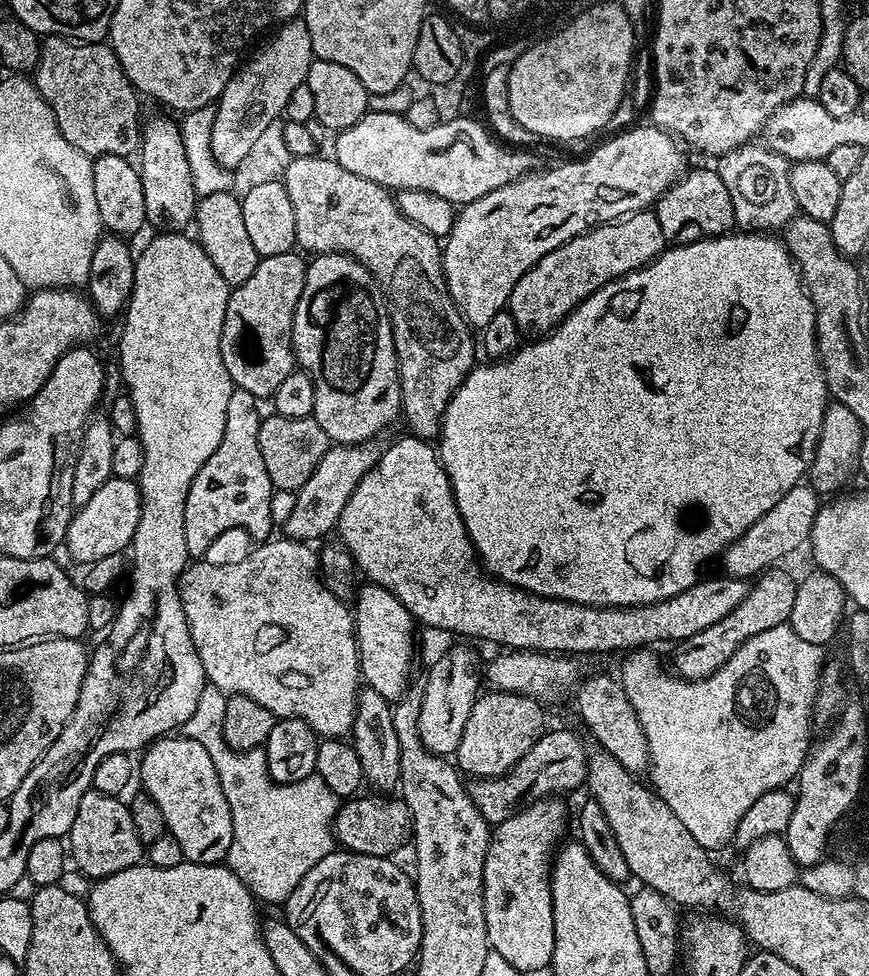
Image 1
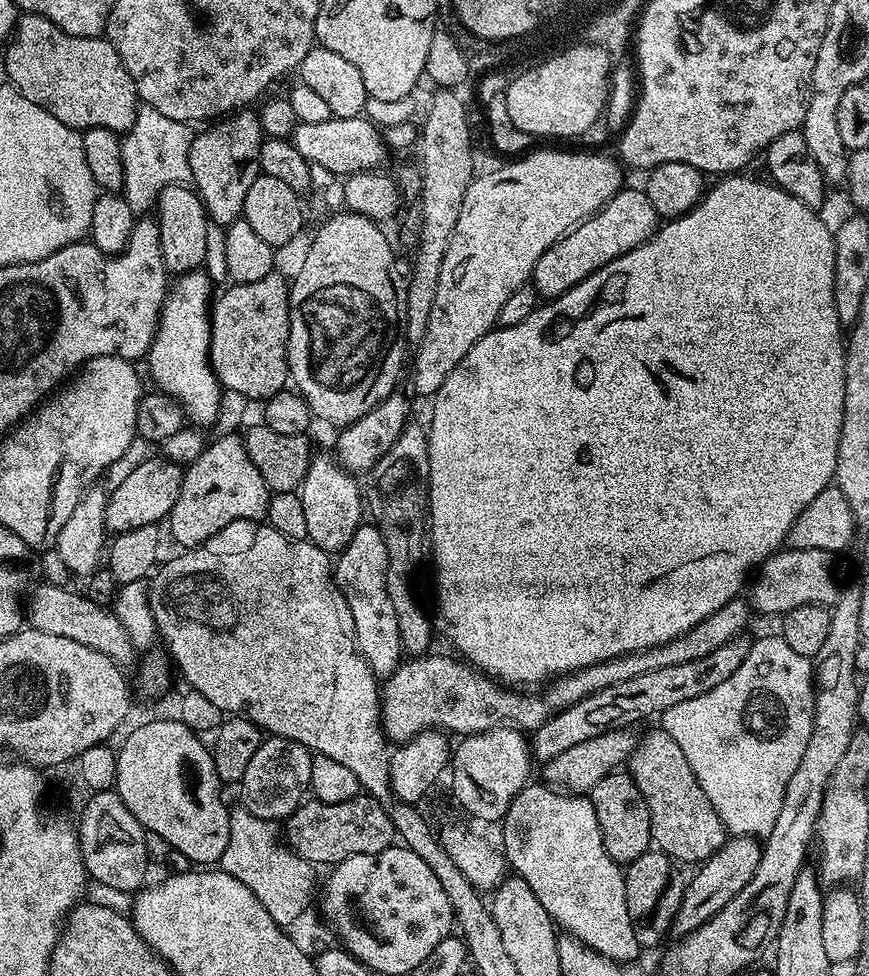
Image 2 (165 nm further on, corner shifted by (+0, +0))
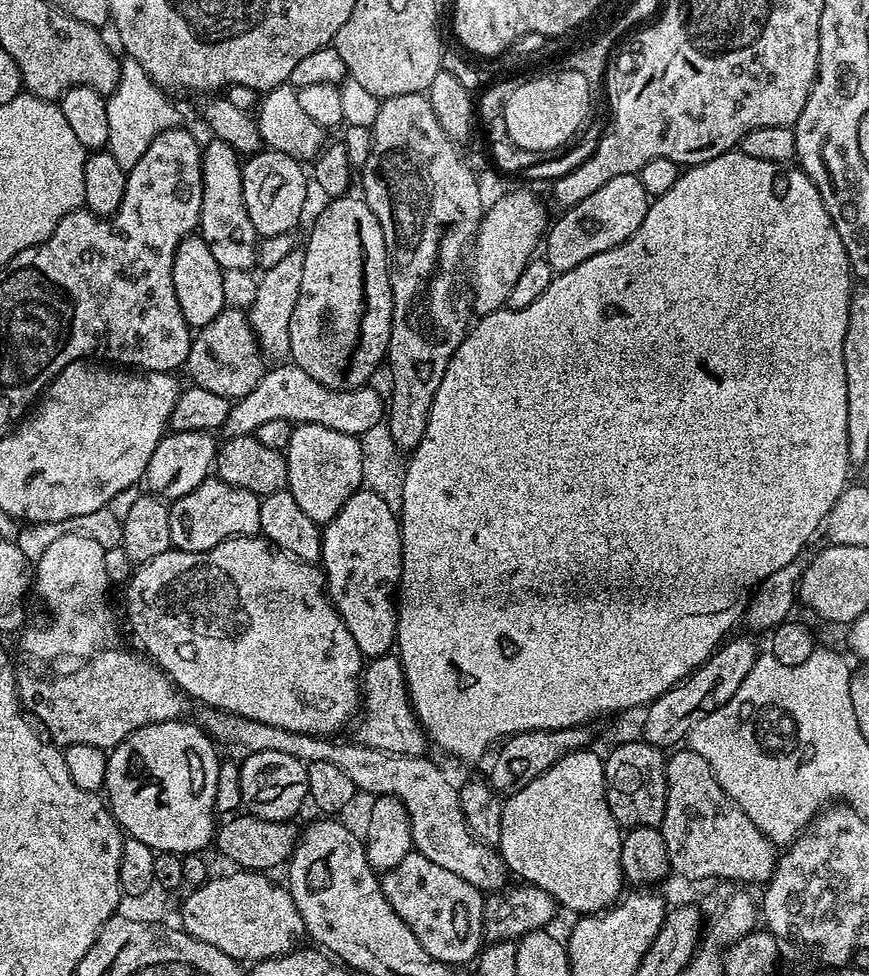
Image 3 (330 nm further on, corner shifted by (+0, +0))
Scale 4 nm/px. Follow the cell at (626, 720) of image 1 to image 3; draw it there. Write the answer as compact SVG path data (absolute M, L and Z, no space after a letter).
M680 746L667 757L666 766L666 814L662 818L659 830L666 842L666 854L673 873L676 872L684 880L741 880L741 885L767 885L776 870L778 859L777 845L771 844L750 822L750 818L722 790L718 778L714 778L714 770L710 770L710 762L702 758L691 746Z

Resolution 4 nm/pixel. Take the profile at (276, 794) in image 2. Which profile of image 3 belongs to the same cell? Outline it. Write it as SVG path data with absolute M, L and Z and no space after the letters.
M277 750L249 752L239 765L243 807L263 820L291 821L296 811L309 799L306 764Z

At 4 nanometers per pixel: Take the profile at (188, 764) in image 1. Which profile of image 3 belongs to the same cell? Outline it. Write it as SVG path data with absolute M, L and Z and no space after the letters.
M187 719L167 720L166 722L158 722L150 726L142 726L138 730L134 730L134 734L126 737L121 744L117 744L115 748L108 752L108 765L106 766L106 782L104 783L104 792L106 793L106 803L111 811L112 817L115 818L117 824L131 839L142 842L146 846L152 848L153 853L157 852L175 852L177 854L200 854L205 850L204 847L211 845L214 840L214 823L212 824L212 816L216 812L215 806L215 786L218 781L218 770L221 766L221 757L216 757L218 751L217 745L211 736L200 727L199 723L192 722L187 724Z

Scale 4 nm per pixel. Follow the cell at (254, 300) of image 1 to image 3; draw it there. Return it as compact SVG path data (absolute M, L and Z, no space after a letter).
M225 307L205 328L192 337L186 372L192 375L191 383L213 394L225 396L231 402L241 400L264 377L266 357L256 340L255 330L247 311Z

